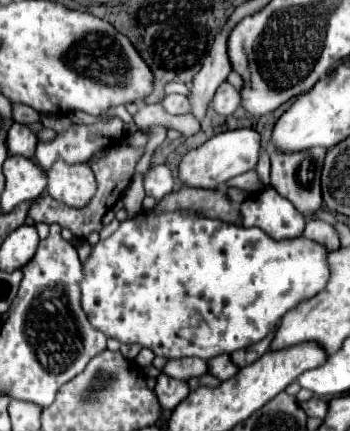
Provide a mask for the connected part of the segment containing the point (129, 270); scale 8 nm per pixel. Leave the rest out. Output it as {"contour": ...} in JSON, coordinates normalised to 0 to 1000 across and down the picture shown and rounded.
{"contour":[[[406,490],[383,508],[360,508],[343,517],[343,527],[309,550],[286,555],[269,573],[251,601],[240,606],[240,643],[229,652],[229,680],[234,680],[234,717],[257,745],[257,754],[297,773],[309,787],[337,787],[354,800],[400,800],[429,810],[446,828],[469,833],[520,833],[520,828],[566,828],[583,838],[600,838],[606,828],[623,824],[657,824],[680,810],[714,805],[737,791],[749,791],[794,749],[800,740],[851,712],[863,698],[909,684],[937,652],[937,615],[931,615],[931,578],[920,568],[897,568],[897,559],[874,559],[869,550],[851,555],[806,555],[783,559],[766,550],[749,531],[737,527],[691,527],[691,522],[657,522],[623,508],[600,508],[583,499],[537,494],[537,490],[486,490],[486,494],[434,494],[434,490]]]}

